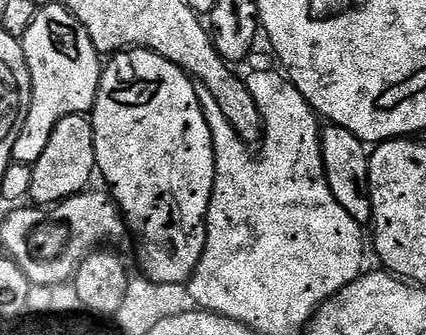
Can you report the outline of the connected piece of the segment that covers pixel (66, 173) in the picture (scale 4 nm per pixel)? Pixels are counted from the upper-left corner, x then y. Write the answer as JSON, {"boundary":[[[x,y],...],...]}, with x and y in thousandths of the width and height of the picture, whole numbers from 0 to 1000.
{"boundary":[[[157,343],[129,367],[110,427],[101,439],[101,463],[77,490],[73,510],[73,570],[66,597],[87,618],[136,612],[160,588],[176,588],[211,561],[209,537],[228,516],[223,475],[223,415],[218,367],[200,343]]]}

